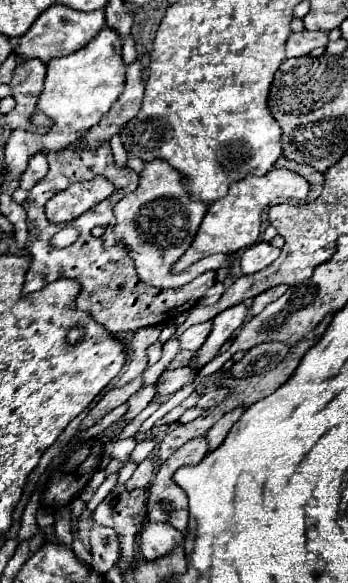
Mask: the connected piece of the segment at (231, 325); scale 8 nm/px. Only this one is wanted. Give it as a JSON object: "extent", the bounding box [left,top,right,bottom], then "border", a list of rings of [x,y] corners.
{"extent":[194,304,248,366],"border":[[[238,304],[238,306],[232,306],[224,312],[220,312],[216,318],[214,318],[214,328],[208,336],[208,340],[202,344],[202,348],[196,352],[194,360],[198,362],[198,366],[206,366],[212,358],[218,356],[222,344],[242,326],[244,318],[246,318],[248,310],[244,304]]]}

